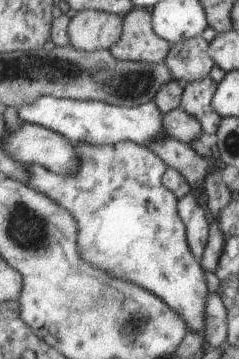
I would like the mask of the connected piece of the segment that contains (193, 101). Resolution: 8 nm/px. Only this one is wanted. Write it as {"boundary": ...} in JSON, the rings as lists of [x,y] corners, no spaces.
{"boundary":[[[205,77],[197,82],[189,82],[183,88],[180,108],[199,124],[203,134],[216,134],[222,118],[212,108],[215,82]]]}

